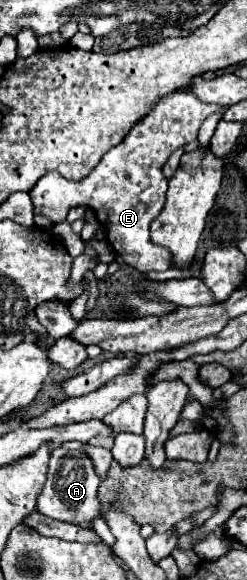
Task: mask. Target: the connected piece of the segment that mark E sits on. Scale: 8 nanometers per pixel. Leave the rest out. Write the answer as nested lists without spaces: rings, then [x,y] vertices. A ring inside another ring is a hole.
[[[179,90],[179,92],[173,92],[169,94],[167,98],[163,98],[155,110],[151,114],[147,114],[147,118],[143,118],[129,134],[127,138],[117,144],[115,148],[111,148],[103,158],[101,162],[95,166],[95,170],[79,180],[79,182],[73,182],[73,180],[67,180],[63,178],[61,174],[57,172],[49,172],[45,174],[35,186],[33,190],[29,192],[31,196],[31,202],[35,206],[35,214],[43,214],[47,216],[49,220],[53,220],[53,224],[65,220],[69,208],[73,206],[89,206],[93,212],[95,212],[95,218],[99,220],[99,224],[107,230],[107,242],[111,244],[111,248],[129,264],[133,266],[135,270],[139,272],[163,272],[163,270],[169,270],[171,268],[171,250],[167,250],[165,246],[159,246],[159,244],[153,244],[151,238],[149,238],[149,224],[153,222],[153,218],[161,212],[163,204],[165,204],[165,192],[167,192],[167,178],[163,176],[163,164],[167,162],[167,158],[181,146],[185,146],[187,142],[195,140],[197,138],[197,130],[199,126],[203,124],[203,120],[217,112],[219,108],[215,108],[215,104],[201,104],[199,98],[195,98],[195,94],[191,94],[191,90]]]

